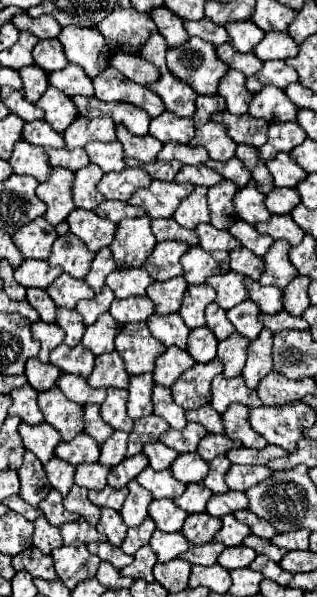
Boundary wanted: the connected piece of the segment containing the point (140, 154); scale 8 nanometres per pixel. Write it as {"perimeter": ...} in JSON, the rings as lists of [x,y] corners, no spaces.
{"perimeter":[[[116,125],[116,137],[124,145],[124,157],[134,157],[140,163],[156,161],[156,153],[162,147],[162,141],[154,139],[152,135],[134,137],[124,125]]]}

